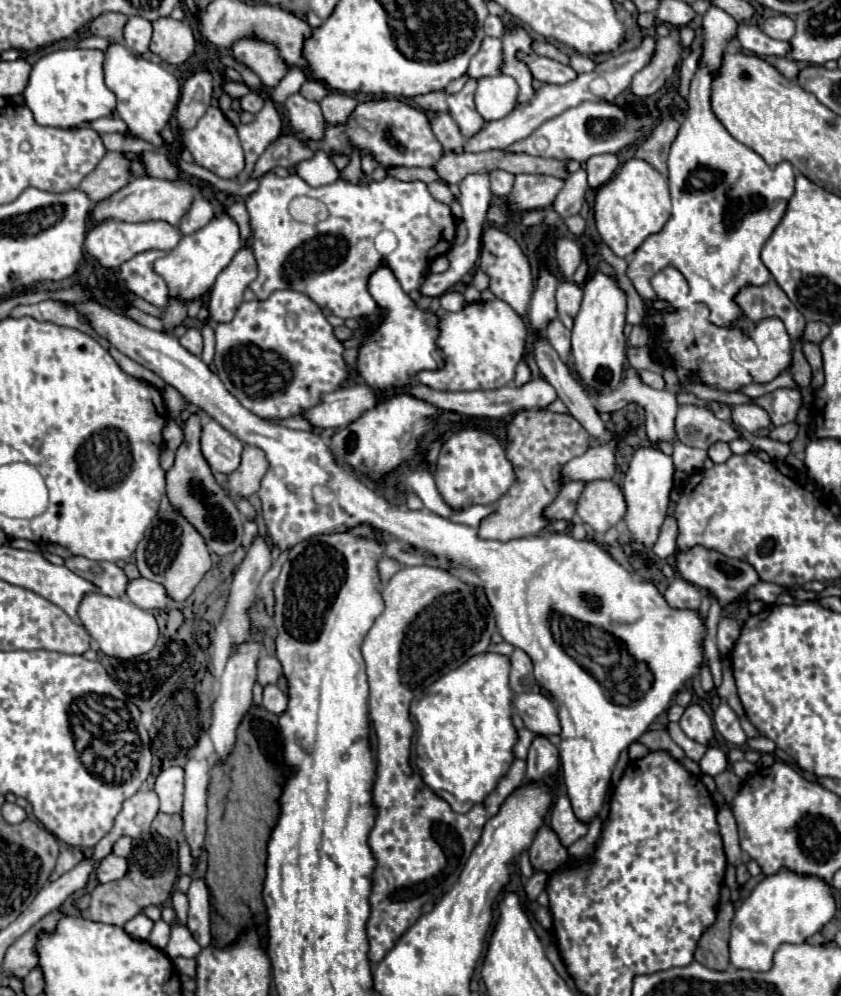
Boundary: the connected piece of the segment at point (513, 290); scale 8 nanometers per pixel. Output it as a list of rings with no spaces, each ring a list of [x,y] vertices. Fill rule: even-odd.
[[[489,226],[483,232],[481,238],[481,256],[479,256],[479,268],[489,276],[489,290],[495,294],[495,298],[507,302],[517,314],[525,314],[529,308],[531,292],[533,292],[533,276],[527,256],[523,254],[521,246],[511,238],[507,232]]]

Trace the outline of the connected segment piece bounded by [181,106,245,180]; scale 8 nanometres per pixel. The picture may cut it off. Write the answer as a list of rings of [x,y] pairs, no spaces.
[[[211,106],[207,110],[207,114],[197,122],[197,126],[193,130],[187,130],[183,136],[183,146],[193,154],[195,162],[207,170],[211,170],[213,174],[217,174],[219,178],[225,180],[233,180],[237,178],[237,174],[243,170],[245,160],[243,160],[243,150],[237,138],[237,130],[229,124],[229,120],[223,116],[223,112],[215,106]]]

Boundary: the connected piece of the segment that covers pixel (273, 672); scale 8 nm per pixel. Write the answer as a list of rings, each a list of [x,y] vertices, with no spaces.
[[[261,656],[257,662],[257,680],[267,686],[267,684],[277,684],[277,678],[281,676],[281,664],[273,656]]]

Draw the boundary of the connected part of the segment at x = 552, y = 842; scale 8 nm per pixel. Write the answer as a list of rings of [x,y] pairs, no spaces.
[[[541,826],[537,836],[531,842],[529,848],[531,866],[539,872],[555,872],[567,864],[567,848],[559,842],[557,834],[549,826]]]

